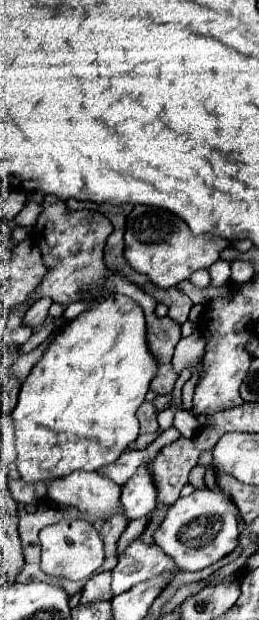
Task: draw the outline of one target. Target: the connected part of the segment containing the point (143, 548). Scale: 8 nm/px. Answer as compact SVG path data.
M136 539L120 557L118 565L112 569L112 593L120 595L134 587L136 583L142 583L146 579L152 579L156 575L162 575L166 571L178 569L174 561L160 549L144 545L140 539Z

